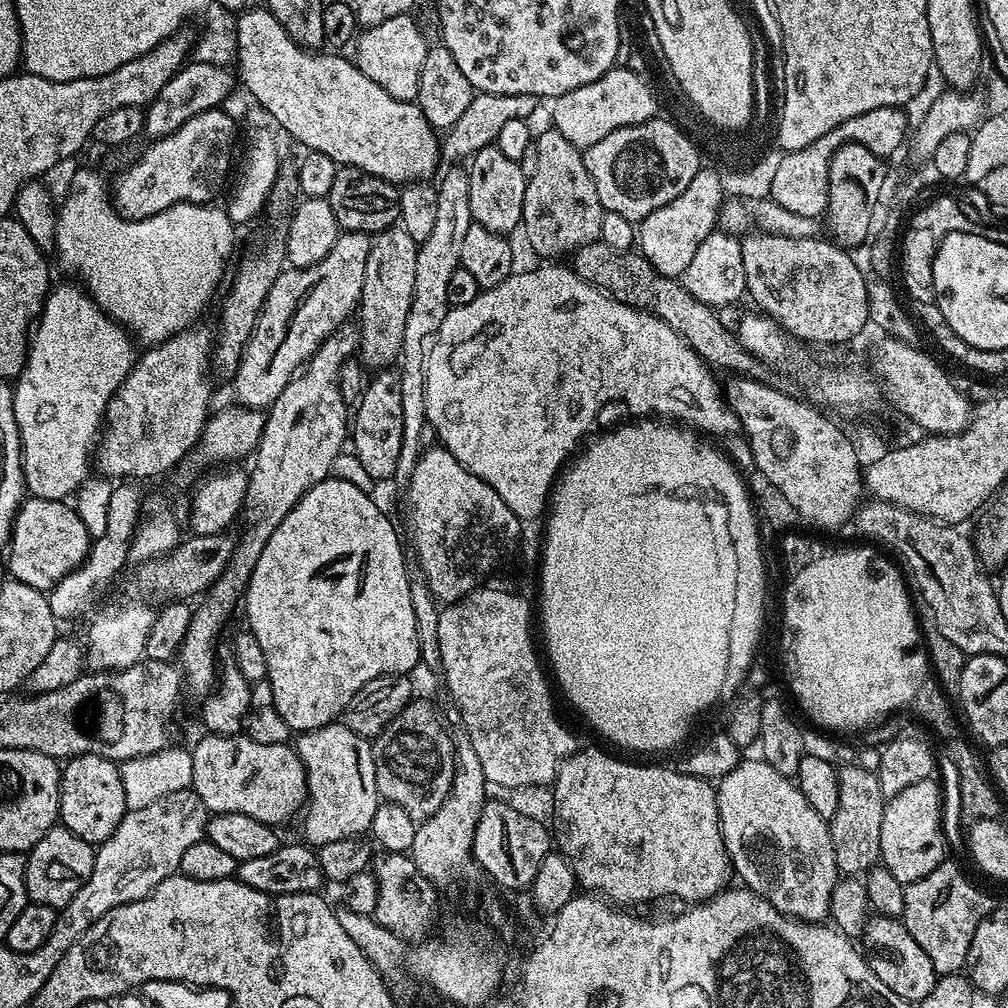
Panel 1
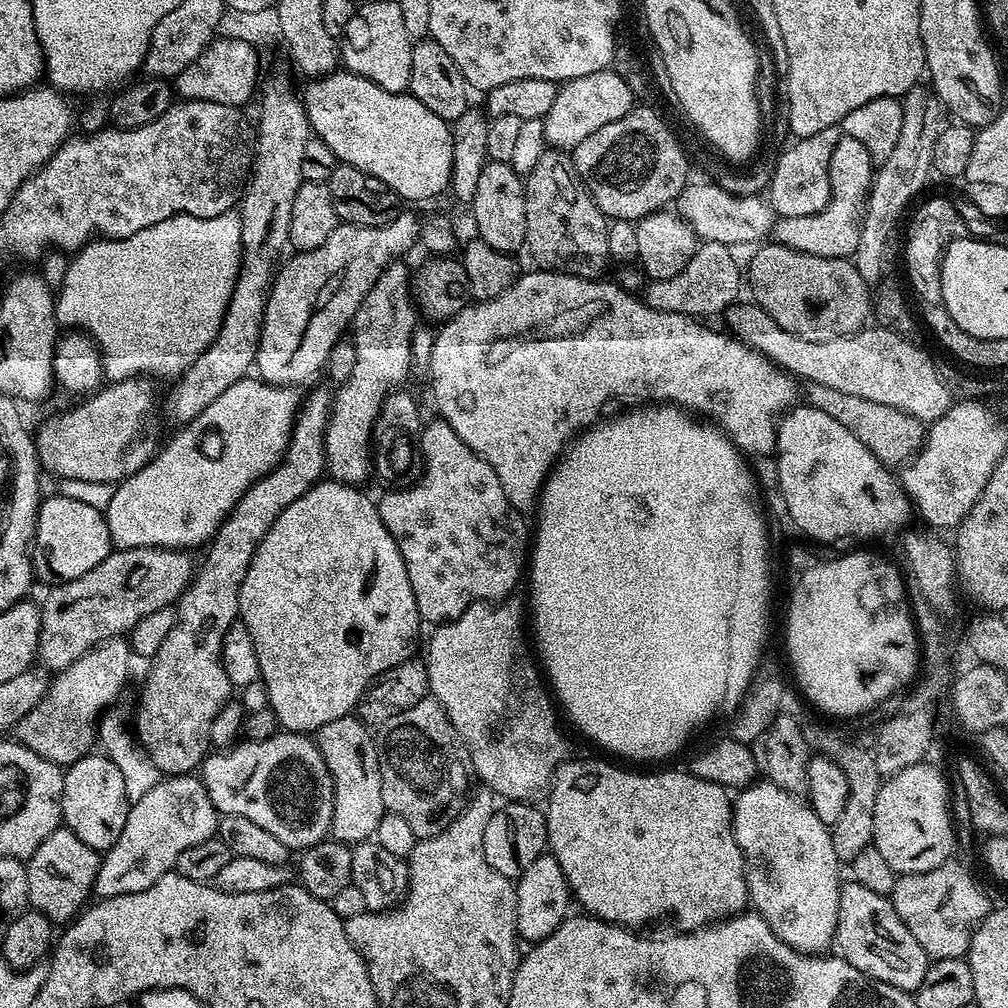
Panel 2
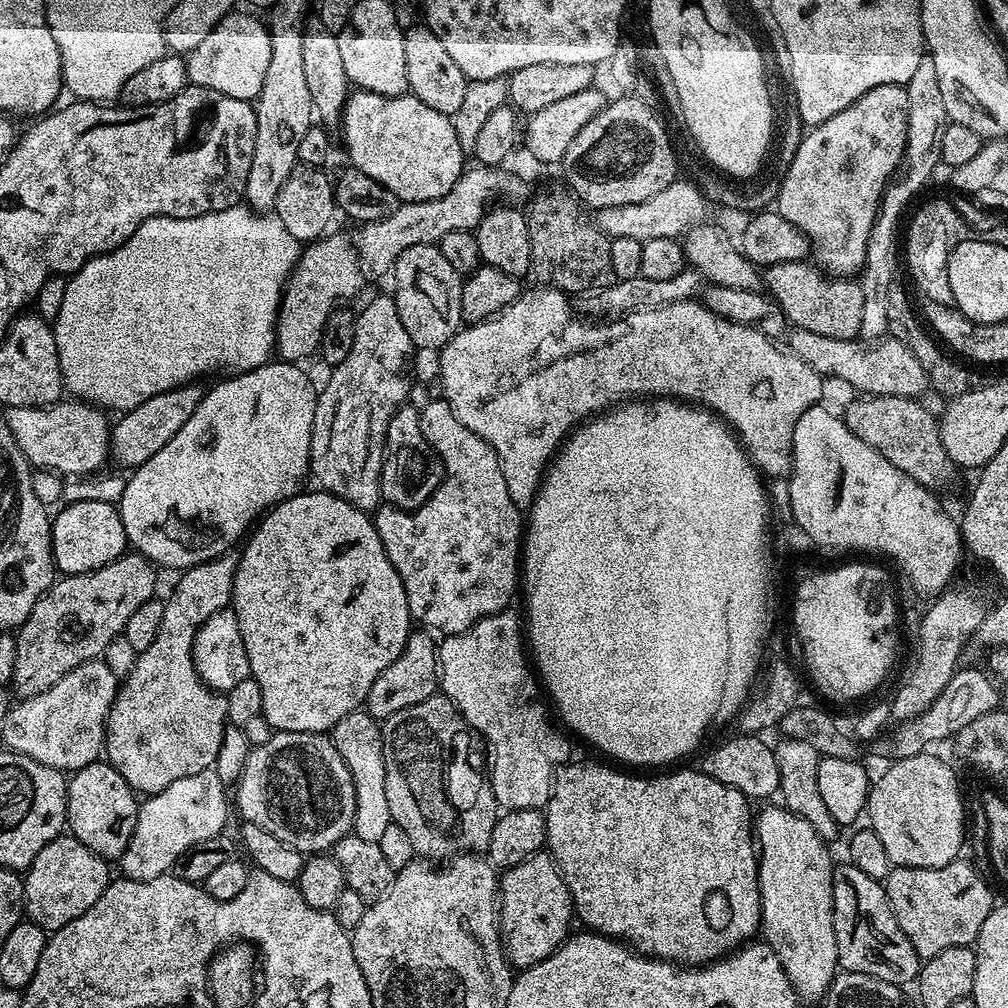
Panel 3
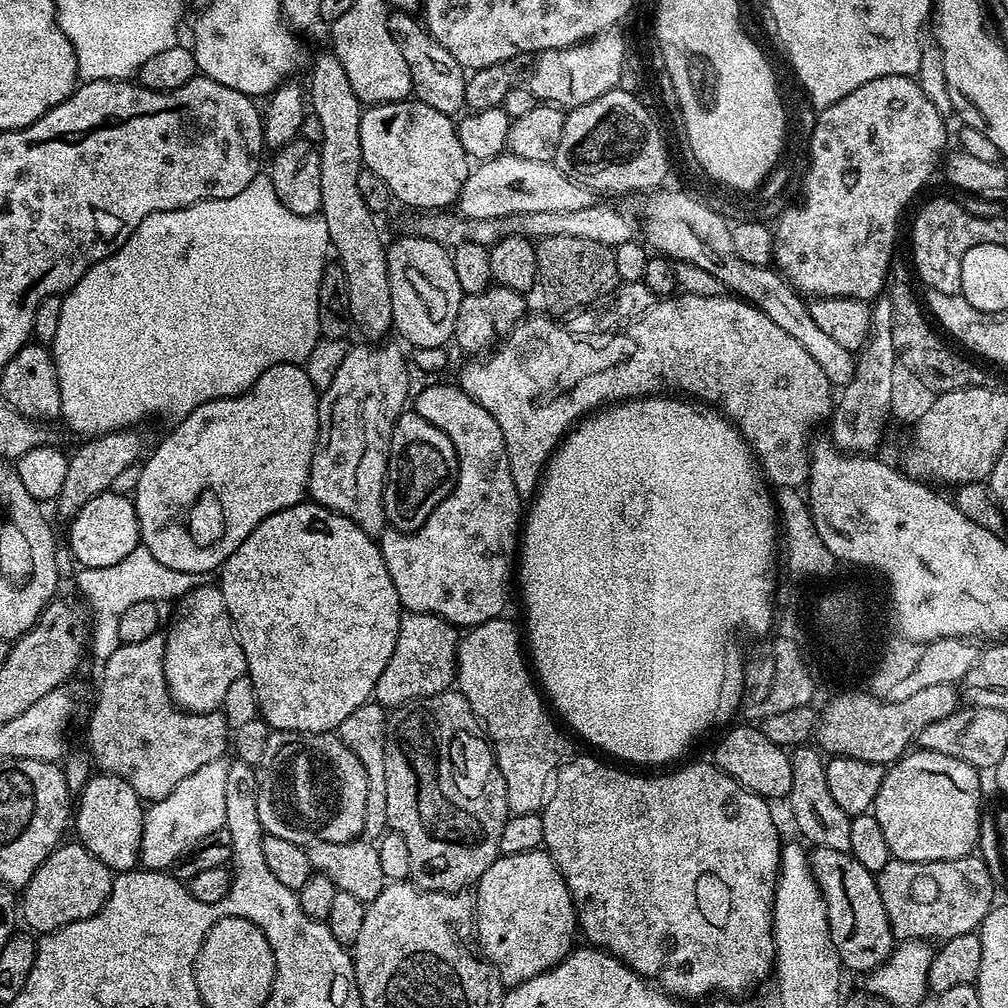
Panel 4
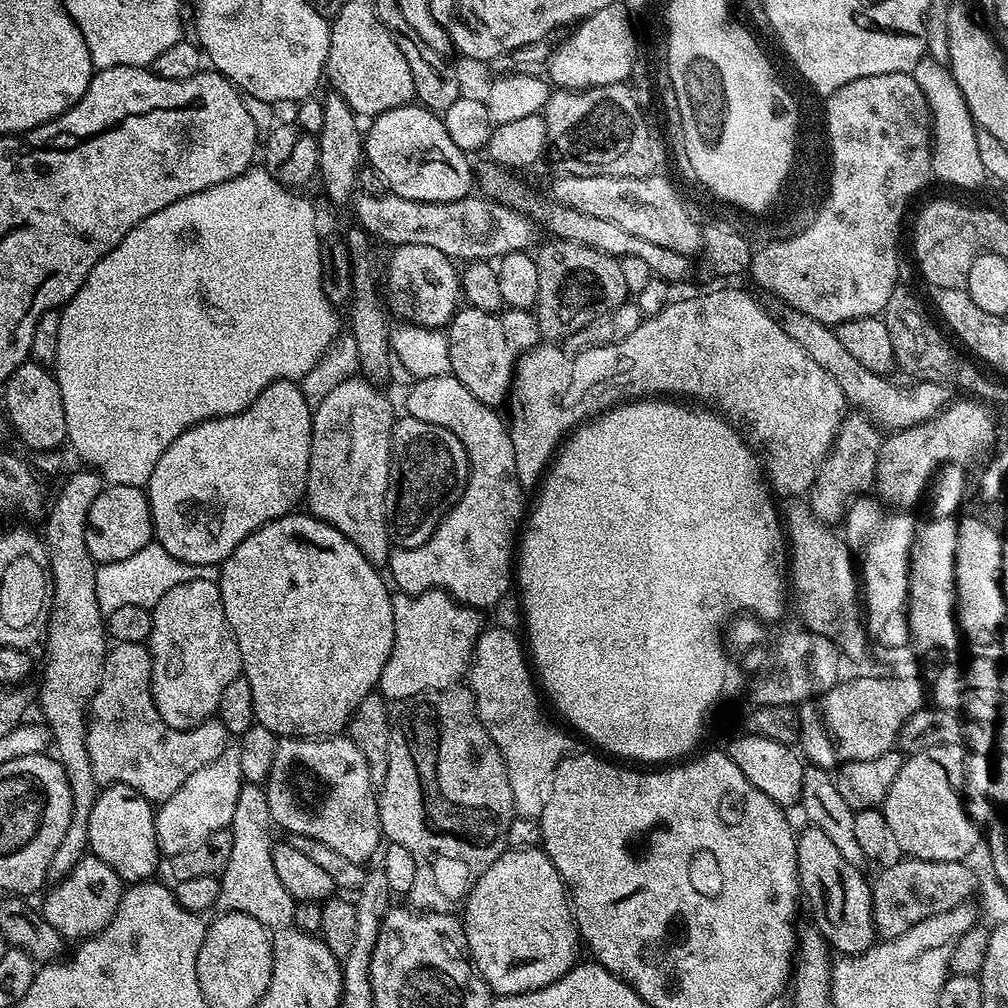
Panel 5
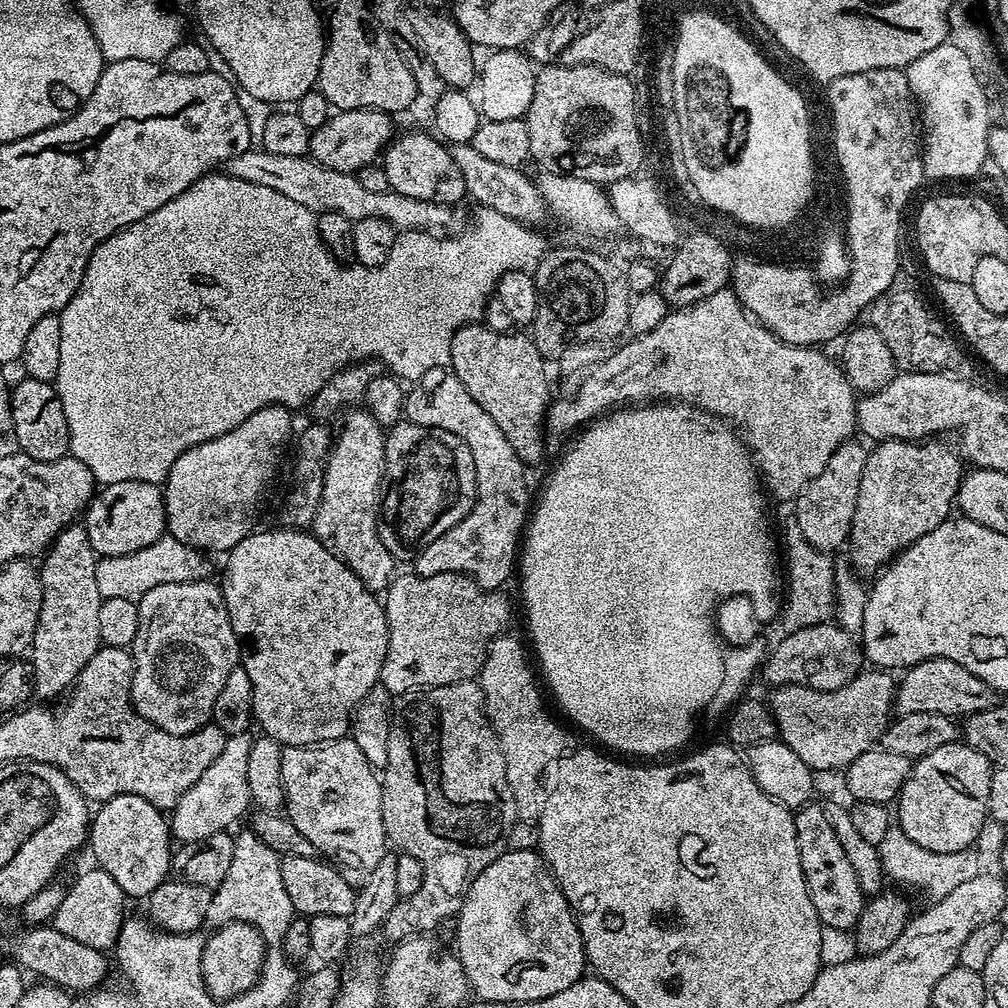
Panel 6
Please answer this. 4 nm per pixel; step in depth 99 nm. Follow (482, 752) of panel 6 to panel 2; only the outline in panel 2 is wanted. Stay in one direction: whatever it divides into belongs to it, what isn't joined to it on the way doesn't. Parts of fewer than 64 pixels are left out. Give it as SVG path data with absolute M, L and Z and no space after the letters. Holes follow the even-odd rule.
M431 698L420 700L414 706L410 706L410 710L394 714L384 721L379 732L380 781L385 809L399 814L414 829L414 834L418 838L438 834L463 809L469 795L470 753L464 740L456 732L456 728L444 712L444 707Z

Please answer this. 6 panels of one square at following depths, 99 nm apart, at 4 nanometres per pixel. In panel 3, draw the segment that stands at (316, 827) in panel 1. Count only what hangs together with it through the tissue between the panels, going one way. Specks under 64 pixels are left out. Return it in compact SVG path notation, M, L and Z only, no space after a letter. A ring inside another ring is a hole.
M357 710L346 714L330 730L332 745L342 754L342 762L354 778L356 791L356 817L352 823L354 835L366 838L366 842L380 843L386 826L390 826L390 802L386 802L386 762L384 761L384 733L381 725L367 710Z

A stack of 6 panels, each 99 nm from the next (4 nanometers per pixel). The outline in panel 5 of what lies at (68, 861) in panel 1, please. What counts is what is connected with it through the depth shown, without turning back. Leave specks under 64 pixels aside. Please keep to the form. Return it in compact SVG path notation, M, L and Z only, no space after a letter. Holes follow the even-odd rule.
M91 854L82 857L74 866L74 870L70 870L70 874L55 881L51 887L43 893L45 896L42 915L44 920L50 926L54 926L54 930L58 930L58 934L68 942L89 940L107 928L110 918L114 918L118 910L120 895L125 890L120 876L114 874L114 870L106 866L106 862Z

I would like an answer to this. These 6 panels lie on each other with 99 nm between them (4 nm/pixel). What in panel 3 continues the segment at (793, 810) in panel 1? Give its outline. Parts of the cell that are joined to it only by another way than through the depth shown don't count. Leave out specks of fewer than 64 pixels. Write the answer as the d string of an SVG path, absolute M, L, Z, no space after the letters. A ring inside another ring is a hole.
M783 806L758 812L754 820L754 836L758 841L763 939L780 959L795 995L801 1001L819 1001L838 975L838 946L834 942L832 913L834 859L828 853L829 845L806 818Z

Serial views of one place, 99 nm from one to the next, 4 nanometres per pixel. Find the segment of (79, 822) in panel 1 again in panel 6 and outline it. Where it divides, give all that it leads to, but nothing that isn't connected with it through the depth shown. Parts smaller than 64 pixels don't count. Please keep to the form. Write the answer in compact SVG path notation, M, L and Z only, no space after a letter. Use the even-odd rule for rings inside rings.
M118 794L114 798L110 798L109 800L103 801L99 805L100 808L95 809L94 815L90 820L90 827L88 830L88 839L87 843L92 844L92 856L97 865L99 867L104 868L106 870L106 874L110 874L110 878L114 878L114 882L118 882L118 886L122 886L122 890L124 891L125 897L132 898L132 896L140 896L140 898L147 898L159 884L164 883L165 880L169 879L170 873L172 871L172 853L174 851L174 840L170 835L170 824L166 819L165 813L161 811L161 809L155 808L150 802L146 802L146 798L138 798L138 794Z

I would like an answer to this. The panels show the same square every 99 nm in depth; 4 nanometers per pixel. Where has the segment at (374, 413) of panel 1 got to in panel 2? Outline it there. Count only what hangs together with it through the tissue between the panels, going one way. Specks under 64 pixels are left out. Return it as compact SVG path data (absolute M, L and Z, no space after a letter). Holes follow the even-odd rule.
M393 390L382 402L382 410L372 428L374 449L374 476L396 490L403 490L416 483L422 475L420 454L420 408L416 400L405 390Z

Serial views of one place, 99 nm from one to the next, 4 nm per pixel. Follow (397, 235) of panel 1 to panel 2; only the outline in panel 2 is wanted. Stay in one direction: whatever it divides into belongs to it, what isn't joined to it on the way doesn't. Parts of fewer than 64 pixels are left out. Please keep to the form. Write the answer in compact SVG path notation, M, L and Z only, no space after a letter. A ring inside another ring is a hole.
M397 262L394 264L388 264L386 270L382 270L382 274L378 278L378 282L374 282L374 286L370 290L370 294L366 294L366 298L362 302L362 306L358 306L356 311L356 317L352 320L350 325L350 336L354 341L357 348L357 361L354 365L354 372L350 374L350 378L344 384L339 385L335 389L334 395L332 397L332 413L328 419L328 425L326 426L326 434L324 435L324 466L327 475L338 481L340 484L351 484L353 486L363 485L363 480L367 476L371 477L374 472L374 449L372 447L372 428L376 425L376 419L378 414L382 410L382 402L386 399L393 390L399 389L400 384L403 382L407 376L410 376L410 369L412 367L412 355L410 354L410 342L412 341L412 332L418 326L418 320L416 320L416 314L418 316L418 308L414 303L414 284L410 279L410 274L408 278L408 268L404 265L404 262Z

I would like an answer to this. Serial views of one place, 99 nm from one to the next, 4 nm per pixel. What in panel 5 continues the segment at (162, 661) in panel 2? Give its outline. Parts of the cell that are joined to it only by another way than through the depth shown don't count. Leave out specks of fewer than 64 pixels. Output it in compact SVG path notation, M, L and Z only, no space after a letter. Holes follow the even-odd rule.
M113 643L109 647L108 655L104 657L100 685L87 717L86 746L97 784L125 784L153 802L168 800L170 794L174 794L174 790L186 782L186 778L198 774L202 766L210 766L210 762L214 762L214 758L218 758L218 754L222 754L222 750L230 744L226 726L215 718L203 720L197 728L187 730L171 728L162 722L152 701L152 655L144 644Z

